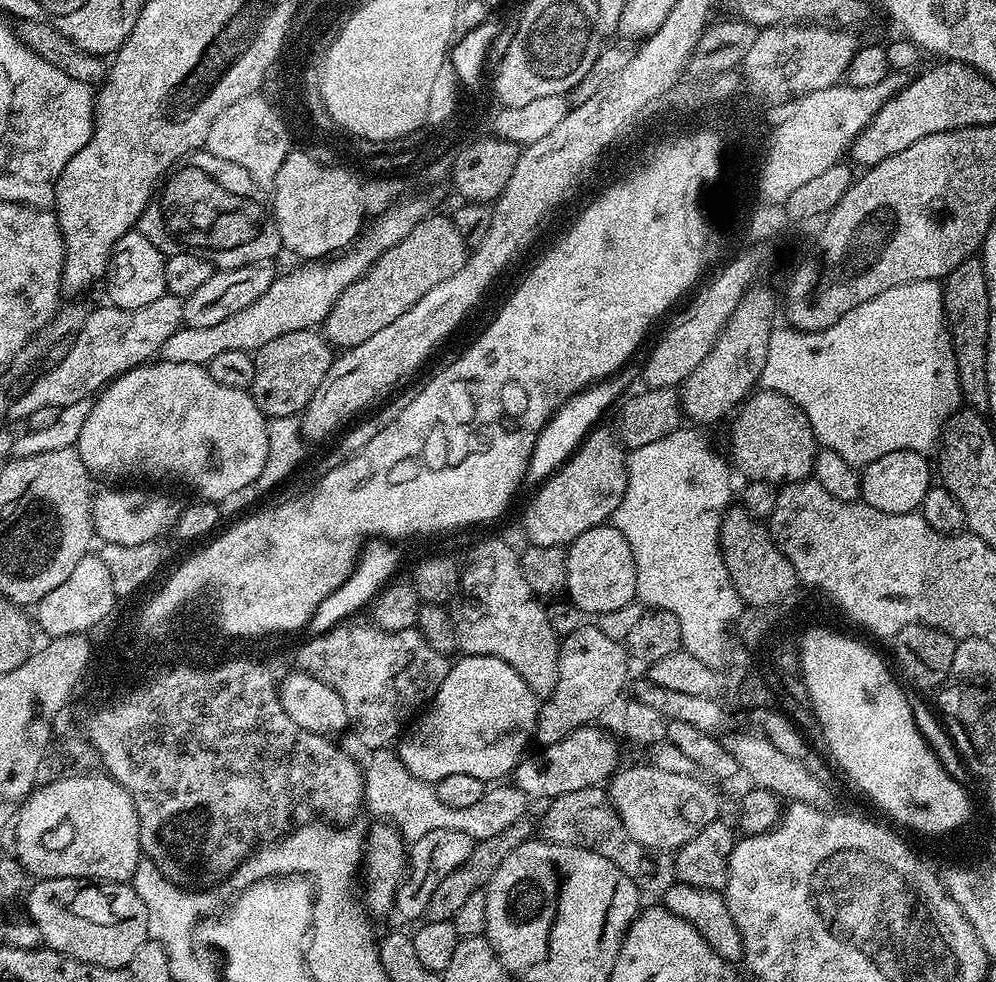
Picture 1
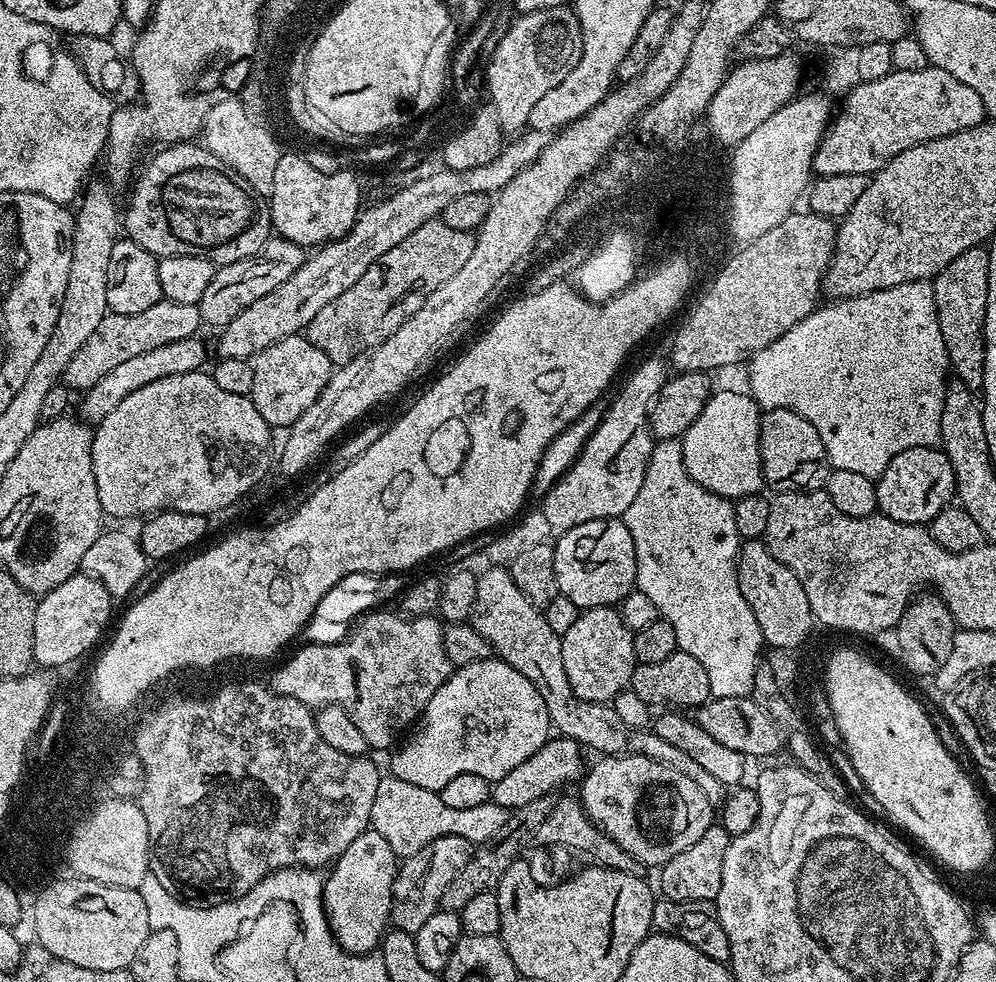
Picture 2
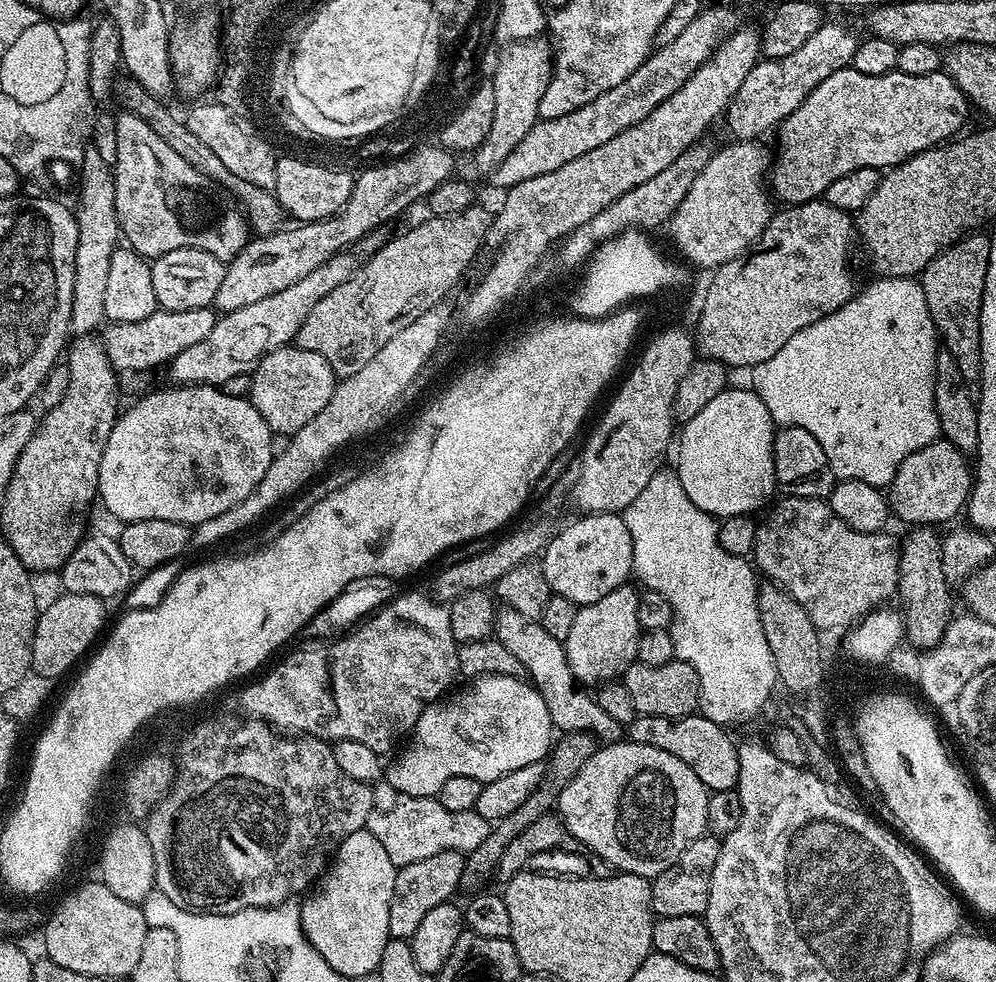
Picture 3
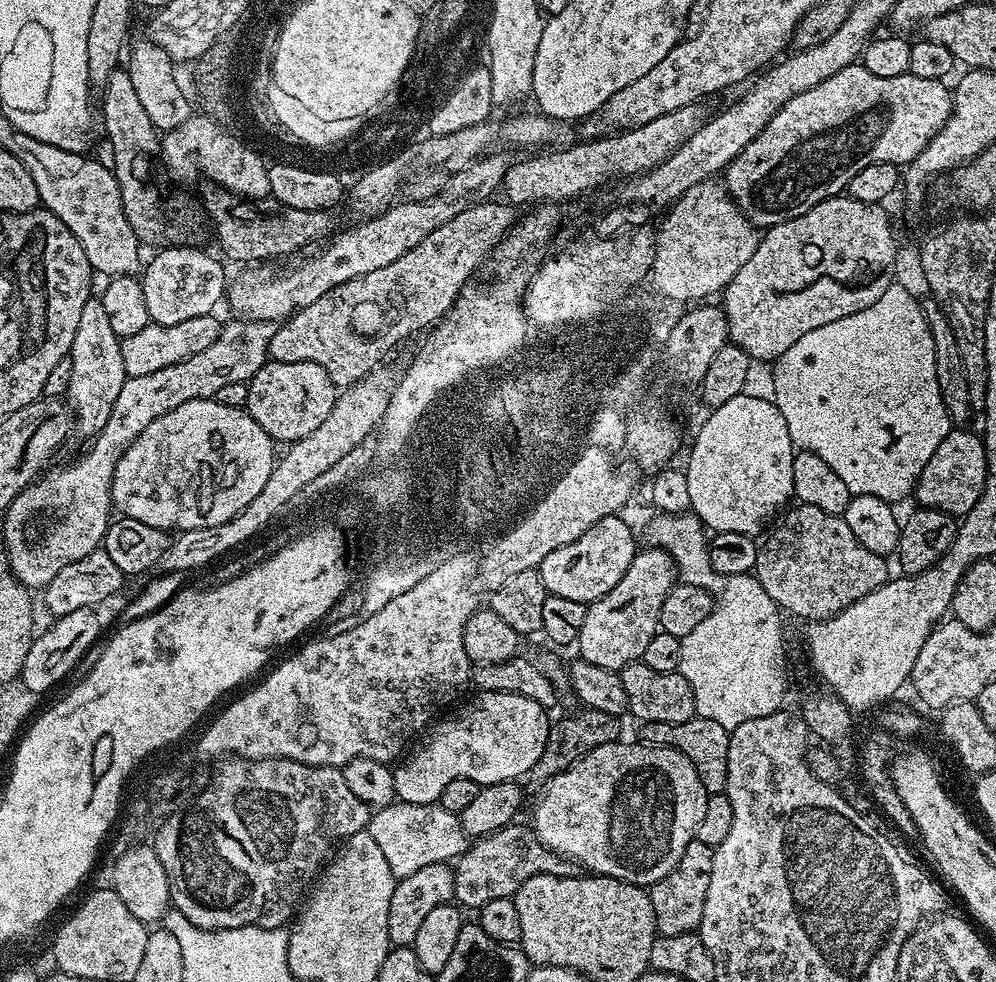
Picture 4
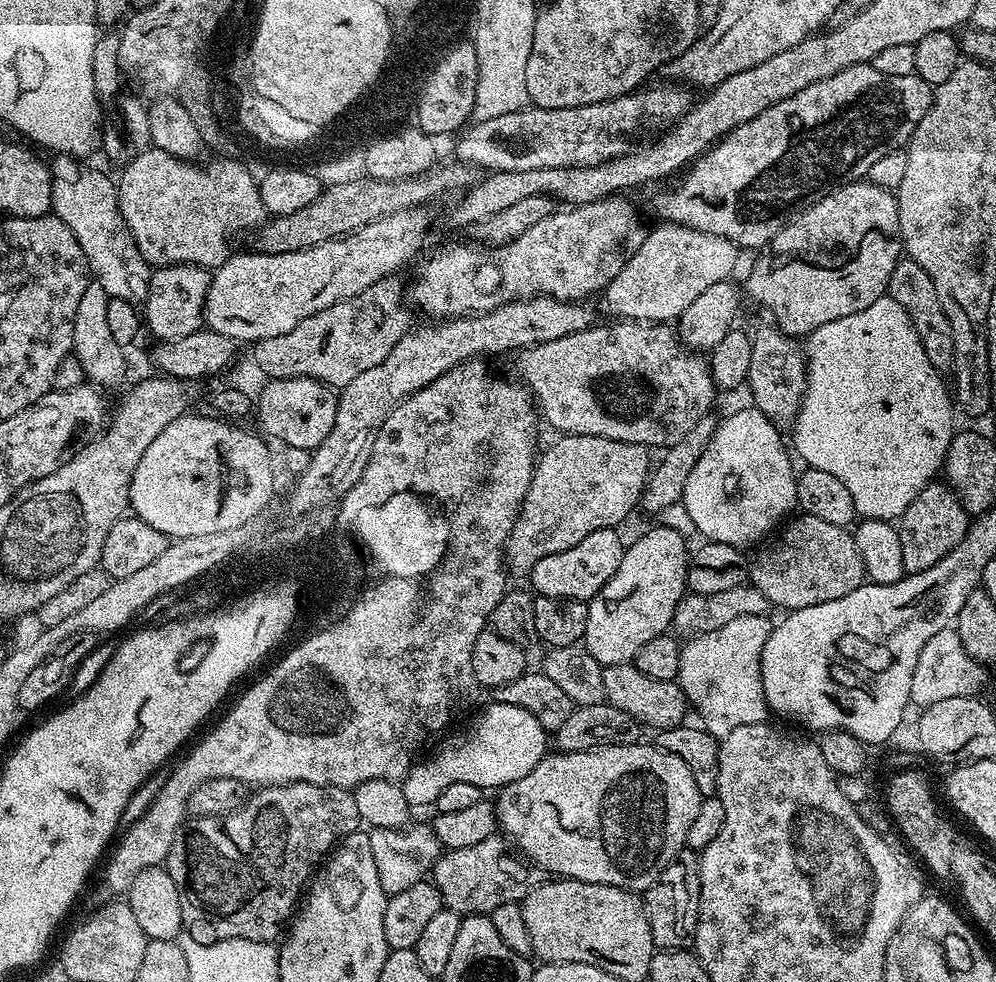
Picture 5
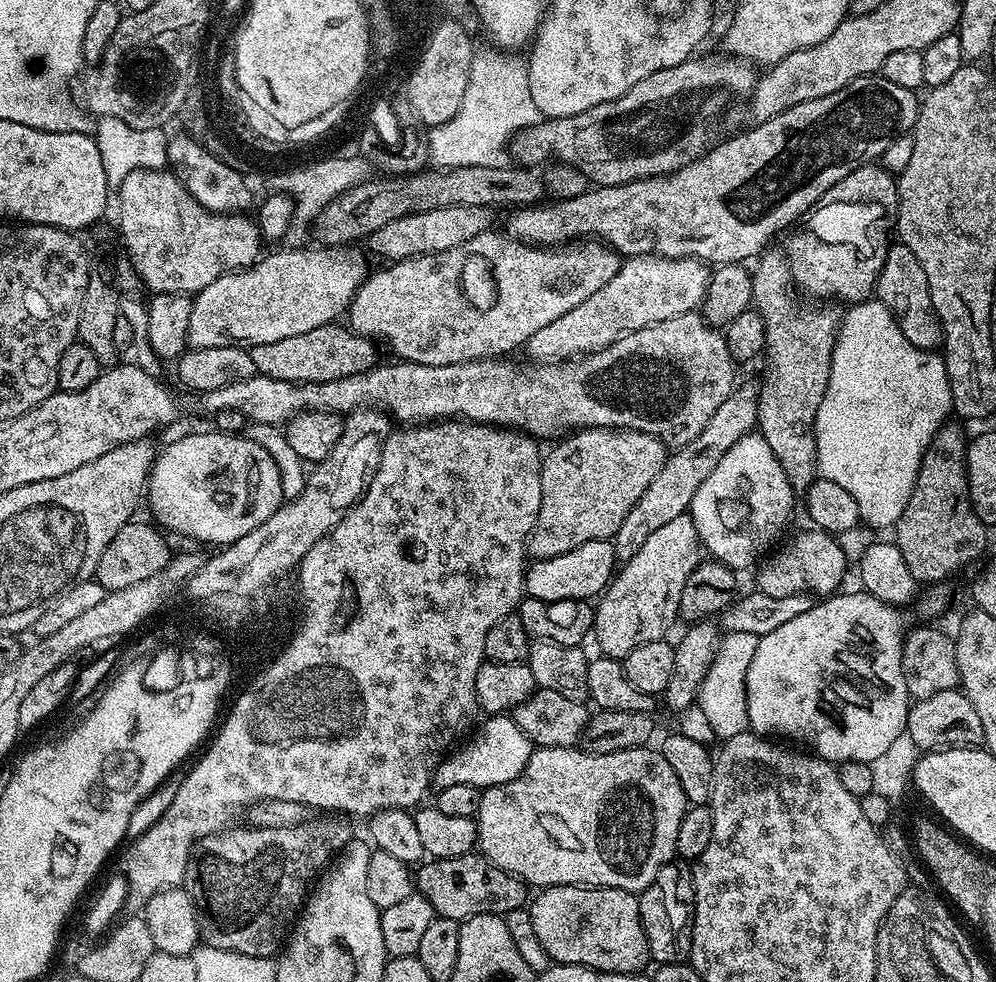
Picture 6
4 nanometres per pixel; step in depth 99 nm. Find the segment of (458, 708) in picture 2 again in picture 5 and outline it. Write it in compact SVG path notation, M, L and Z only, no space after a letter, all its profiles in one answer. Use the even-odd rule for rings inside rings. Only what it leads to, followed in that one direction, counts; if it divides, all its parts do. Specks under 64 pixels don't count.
M495 702L489 705L461 732L449 731L439 741L440 749L429 760L421 759L413 763L402 781L409 806L416 809L423 804L435 805L438 794L442 794L442 790L446 790L446 786L453 782L471 782L482 790L499 790L505 784L518 782L518 778L526 778L526 774L530 774L530 770L534 770L534 766L538 766L538 762L544 759L550 748L550 736L538 718L530 714L530 710Z

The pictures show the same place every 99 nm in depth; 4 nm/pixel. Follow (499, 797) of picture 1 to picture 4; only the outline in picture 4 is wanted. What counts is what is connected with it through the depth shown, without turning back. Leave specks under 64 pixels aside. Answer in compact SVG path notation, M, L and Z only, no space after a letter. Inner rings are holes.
M403 802L387 804L386 807L377 808L369 815L366 830L370 834L370 838L374 838L374 842L378 842L378 847L381 848L386 863L390 865L390 870L397 878L414 874L414 870L422 870L422 866L434 866L455 861L456 857L461 856L468 849L470 843L466 830L462 830L459 815L446 810L439 802L434 804L406 804Z

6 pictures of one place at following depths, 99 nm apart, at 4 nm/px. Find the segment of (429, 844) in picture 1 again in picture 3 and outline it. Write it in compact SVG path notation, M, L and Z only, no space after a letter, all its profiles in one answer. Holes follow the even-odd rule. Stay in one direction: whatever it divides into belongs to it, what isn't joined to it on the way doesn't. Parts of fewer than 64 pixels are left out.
M442 850L422 862L410 862L410 866L399 869L394 878L394 898L390 898L390 937L393 940L411 941L414 930L422 923L422 918L434 906L442 906L453 899L460 888L464 869L465 853Z

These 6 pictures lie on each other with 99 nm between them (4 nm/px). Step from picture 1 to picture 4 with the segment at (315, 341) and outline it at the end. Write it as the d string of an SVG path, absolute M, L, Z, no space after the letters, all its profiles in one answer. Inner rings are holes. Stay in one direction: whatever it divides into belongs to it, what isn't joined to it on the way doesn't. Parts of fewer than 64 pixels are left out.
M268 360L247 383L248 403L246 411L266 430L273 440L301 440L306 434L314 434L330 410L338 395L336 383L318 366L318 362L278 362Z

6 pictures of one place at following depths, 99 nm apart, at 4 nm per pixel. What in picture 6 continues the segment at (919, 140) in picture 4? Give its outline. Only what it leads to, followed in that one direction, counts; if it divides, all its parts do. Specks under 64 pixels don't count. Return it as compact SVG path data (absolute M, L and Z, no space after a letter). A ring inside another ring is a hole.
M873 74L863 76L838 90L834 94L826 94L826 98L814 98L810 102L798 102L798 106L790 106L790 110L782 110L782 114L774 114L761 124L752 124L749 132L740 132L737 136L732 136L729 140L721 139L712 145L706 156L700 156L690 166L682 166L682 170L672 172L668 176L651 176L645 180L635 180L625 184L615 184L614 186L592 186L587 192L578 194L578 198L566 198L565 200L556 200L555 202L541 202L535 206L526 208L515 207L507 213L508 228L506 232L511 239L520 240L524 244L534 244L537 246L563 246L569 242L579 241L581 238L595 238L599 243L608 245L613 252L621 257L630 256L668 256L671 260L703 260L712 266L722 264L739 264L741 262L751 261L759 257L760 253L765 251L773 243L772 240L780 231L791 229L807 213L812 205L830 190L846 174L850 174L861 164L879 161L880 156L890 146L892 137L901 130L911 130L916 127L916 113L918 111L918 96L916 92L906 90L906 86L897 86L890 82L886 77Z

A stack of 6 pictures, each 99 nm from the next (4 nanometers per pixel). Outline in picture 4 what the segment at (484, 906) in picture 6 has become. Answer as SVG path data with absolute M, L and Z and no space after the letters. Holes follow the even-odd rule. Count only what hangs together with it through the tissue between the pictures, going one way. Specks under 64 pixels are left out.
M513 822L500 828L494 834L481 836L469 843L468 849L456 857L452 873L454 874L454 900L461 909L478 910L494 898L515 897L517 890L526 882L526 878L555 873L558 857L548 849L527 823Z

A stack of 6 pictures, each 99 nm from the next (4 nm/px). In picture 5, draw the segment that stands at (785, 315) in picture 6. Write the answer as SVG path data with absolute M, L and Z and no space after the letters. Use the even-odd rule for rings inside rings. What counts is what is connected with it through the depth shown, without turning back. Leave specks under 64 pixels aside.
M767 322L751 333L750 370L746 388L752 391L751 403L777 428L784 430L795 424L808 385L808 361L801 341L788 336L775 323Z

